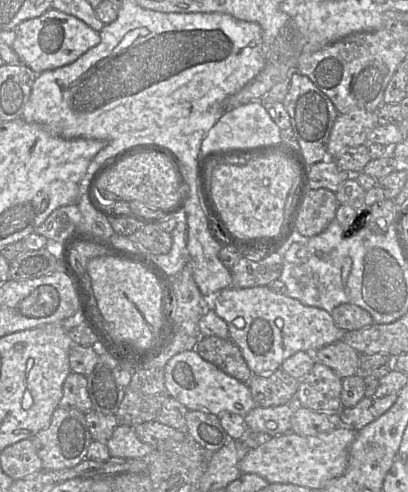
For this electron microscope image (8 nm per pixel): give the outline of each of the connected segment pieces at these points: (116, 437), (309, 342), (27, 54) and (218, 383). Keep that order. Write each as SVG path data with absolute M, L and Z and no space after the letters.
M119 424L106 444L111 457L118 458L147 459L154 450L137 437L133 427Z
M270 286L249 288L227 287L211 299L211 307L228 325L229 339L240 349L253 374L265 375L280 369L281 364L299 351L316 353L322 347L340 341L345 332L324 309L306 306L297 299L275 292Z
M54 8L38 17L22 21L14 30L16 38L13 50L21 64L28 66L37 74L74 62L88 49L98 45L101 40L99 32L84 21Z
M188 350L174 355L166 364L165 387L173 397L188 410L205 411L215 415L229 412L246 416L256 406L249 387L234 377L224 373L214 364L204 360L196 350Z

